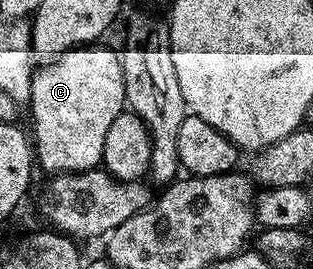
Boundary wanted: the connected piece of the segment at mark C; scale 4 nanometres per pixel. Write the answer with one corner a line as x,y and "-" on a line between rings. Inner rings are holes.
103,45
75,47
58,61
34,72
31,77
31,119
35,122
33,131
33,155
48,171
48,176
70,175
80,171
94,171
103,162
105,149
105,133
109,133
109,125
117,121
117,117
125,110
125,81
123,80
123,64
120,56
115,55

